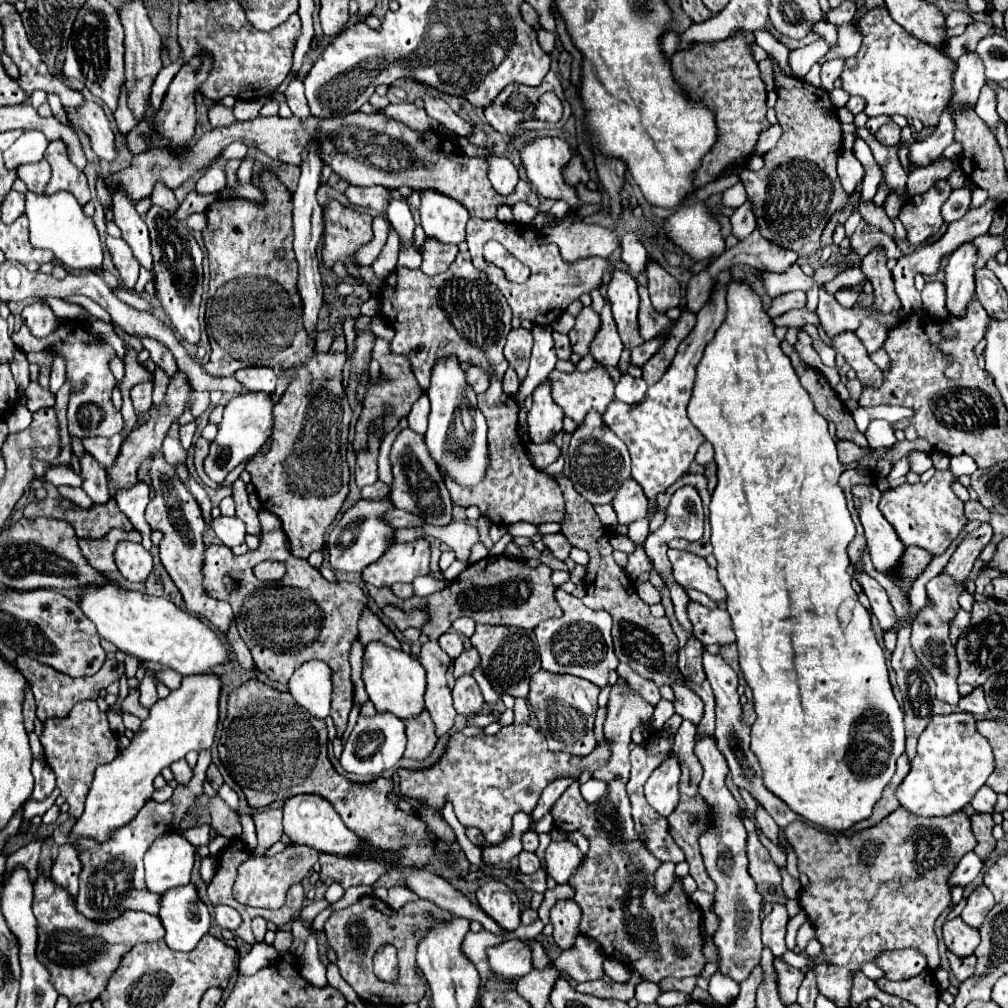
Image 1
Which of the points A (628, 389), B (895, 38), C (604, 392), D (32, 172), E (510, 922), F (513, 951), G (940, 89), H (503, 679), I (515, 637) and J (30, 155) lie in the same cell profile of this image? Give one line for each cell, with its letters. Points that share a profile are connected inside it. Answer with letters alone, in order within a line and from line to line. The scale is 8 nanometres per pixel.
A
B G
C
D
E
F
H I
J

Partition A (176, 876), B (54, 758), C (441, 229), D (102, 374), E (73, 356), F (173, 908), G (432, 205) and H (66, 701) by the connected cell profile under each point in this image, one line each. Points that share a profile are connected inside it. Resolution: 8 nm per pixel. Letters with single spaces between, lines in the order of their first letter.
A
B
C G
D E
F
H

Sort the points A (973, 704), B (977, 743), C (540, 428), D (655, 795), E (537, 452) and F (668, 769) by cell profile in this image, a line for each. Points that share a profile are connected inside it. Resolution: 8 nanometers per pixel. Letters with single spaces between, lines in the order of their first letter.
A
B
C
D F
E

